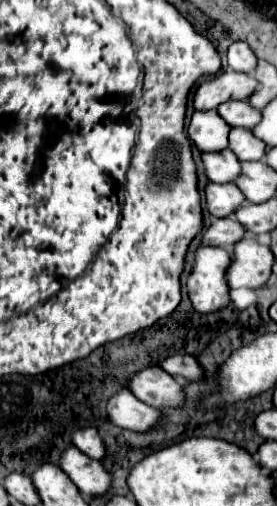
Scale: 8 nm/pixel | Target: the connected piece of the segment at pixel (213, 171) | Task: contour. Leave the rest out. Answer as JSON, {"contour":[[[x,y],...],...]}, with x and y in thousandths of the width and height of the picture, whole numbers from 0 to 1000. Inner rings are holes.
{"contour":[[[830,294],[787,302],[736,302],[729,318],[751,354],[773,362],[838,362],[874,338],[859,310]]]}

